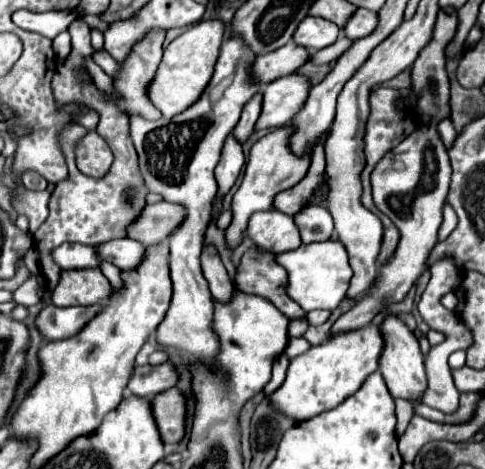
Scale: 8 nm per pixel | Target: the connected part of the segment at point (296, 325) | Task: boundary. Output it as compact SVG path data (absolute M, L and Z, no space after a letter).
M306 317L290 320L288 326L288 335L291 338L300 337L306 332L307 328L308 321L306 321Z

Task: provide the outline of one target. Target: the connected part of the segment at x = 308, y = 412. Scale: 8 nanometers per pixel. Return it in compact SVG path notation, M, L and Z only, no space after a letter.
M366 325L328 337L324 343L310 347L306 353L290 361L284 385L270 397L274 409L288 413L298 421L306 421L320 415L322 411L334 409L344 399L354 395L366 377L378 369L380 353L382 331L378 325Z

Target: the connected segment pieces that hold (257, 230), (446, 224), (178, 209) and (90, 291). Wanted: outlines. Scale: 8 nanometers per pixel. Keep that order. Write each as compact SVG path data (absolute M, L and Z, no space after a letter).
M260 211L250 217L248 237L262 249L278 255L302 245L294 217L280 211Z
M446 203L444 205L444 221L442 221L442 225L440 225L440 231L438 231L438 239L440 241L444 241L452 231L454 231L454 227L456 227L456 223L458 223L458 219L456 219L456 213L454 213L454 209Z
M168 201L146 205L140 219L130 225L128 237L142 241L146 247L158 245L176 231L180 221L184 221L184 205L172 205Z
M100 269L62 271L60 283L52 293L52 303L56 307L94 305L108 299L110 293L112 287Z

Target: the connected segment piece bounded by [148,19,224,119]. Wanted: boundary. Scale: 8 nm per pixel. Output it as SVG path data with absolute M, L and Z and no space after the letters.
M202 19L196 25L192 25L188 31L184 31L180 37L176 37L164 49L162 63L148 89L152 103L162 111L164 117L170 119L200 99L200 93L204 93L208 81L212 79L222 39L224 39L224 21L220 19L204 21Z

